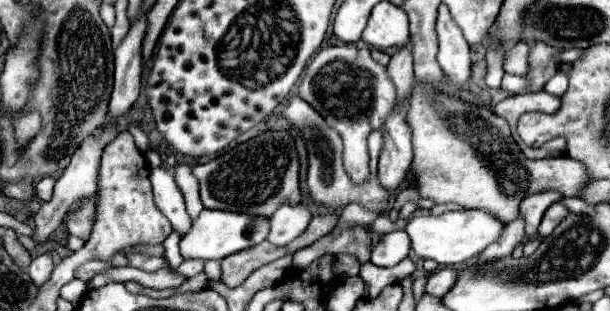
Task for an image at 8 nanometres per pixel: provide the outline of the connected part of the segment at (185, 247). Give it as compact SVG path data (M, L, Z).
M202 210L200 216L192 222L190 232L180 240L180 252L188 258L202 258L202 260L222 260L234 252L246 250L266 240L270 232L270 218L264 216L250 216L244 212L226 212L226 210Z

